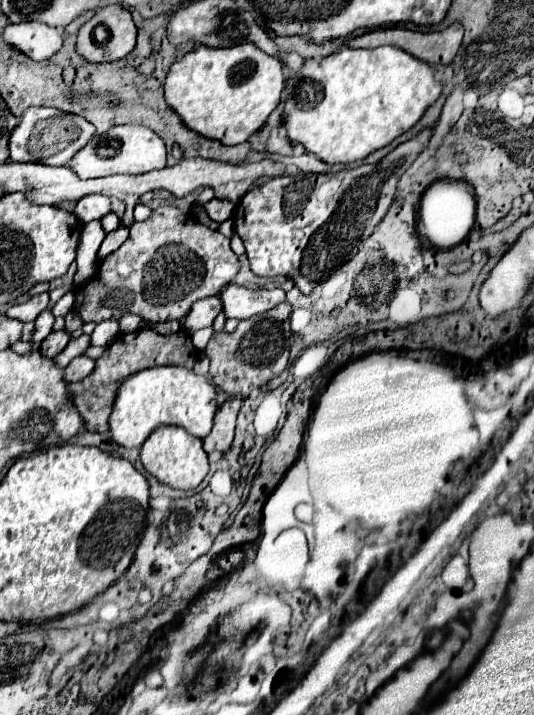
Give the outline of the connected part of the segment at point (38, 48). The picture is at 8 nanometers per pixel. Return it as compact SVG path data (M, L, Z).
M17 23L7 25L3 31L3 41L31 57L33 61L45 61L53 57L63 45L63 31L49 27L45 23Z

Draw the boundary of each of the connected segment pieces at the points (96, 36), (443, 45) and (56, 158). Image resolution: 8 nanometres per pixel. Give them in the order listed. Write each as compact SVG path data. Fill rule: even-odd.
M121 5L99 9L79 31L77 51L91 63L123 59L135 47L137 27Z
M453 23L443 31L431 31L431 33L419 33L419 31L399 29L399 27L375 29L359 37L353 37L351 41L347 41L347 45L355 49L395 45L411 53L419 61L427 61L429 65L439 65L439 63L447 65L457 55L461 47L461 39L463 39L463 27L459 23Z
M31 107L19 117L19 125L11 131L9 161L29 161L43 165L67 165L67 161L95 135L95 127L83 117L69 115L55 107Z

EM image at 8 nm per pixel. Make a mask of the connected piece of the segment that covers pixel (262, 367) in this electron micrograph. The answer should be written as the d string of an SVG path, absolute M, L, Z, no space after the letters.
M285 301L275 305L267 313L249 317L237 325L233 333L213 333L211 341L205 347L205 355L211 359L209 377L217 387L221 387L229 397L241 395L247 397L251 389L267 385L277 377L289 361L291 345L291 327L289 327L291 305Z

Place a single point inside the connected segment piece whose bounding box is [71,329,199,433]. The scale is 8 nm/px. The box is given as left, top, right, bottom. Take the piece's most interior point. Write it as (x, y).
(94, 396)

